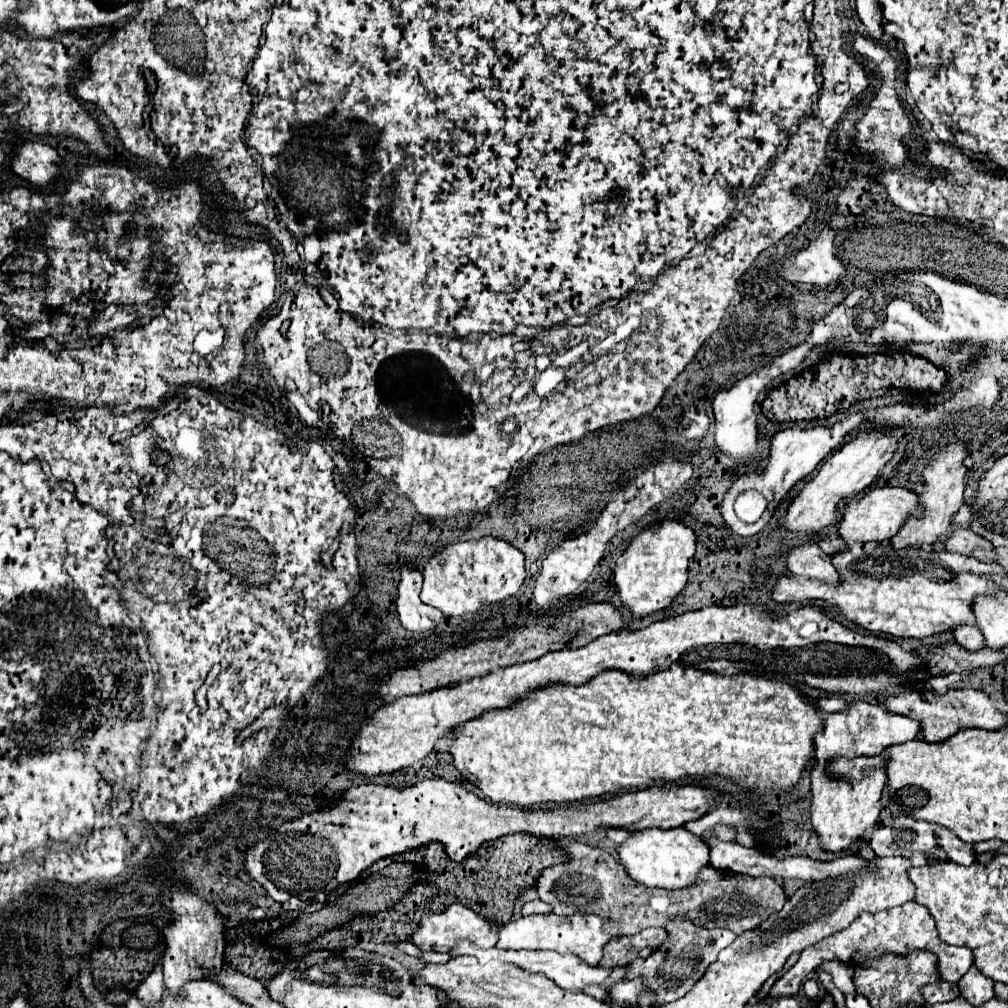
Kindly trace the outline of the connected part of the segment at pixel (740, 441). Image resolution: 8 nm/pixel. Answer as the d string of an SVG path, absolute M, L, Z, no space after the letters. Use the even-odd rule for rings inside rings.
M751 372L743 380L739 380L733 388L723 390L713 400L715 414L715 442L723 454L729 454L735 460L757 460L757 416L755 416L755 400L759 392L763 392L769 384L769 372Z

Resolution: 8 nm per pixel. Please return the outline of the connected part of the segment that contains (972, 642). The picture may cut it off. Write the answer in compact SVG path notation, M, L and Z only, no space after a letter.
M977 626L975 628L955 628L953 636L957 644L961 644L965 650L971 650L971 652L977 652L979 648L985 646L985 638Z

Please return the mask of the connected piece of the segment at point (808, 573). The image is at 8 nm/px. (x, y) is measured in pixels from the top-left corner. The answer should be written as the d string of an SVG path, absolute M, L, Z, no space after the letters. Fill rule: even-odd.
M805 544L791 550L787 556L787 568L797 576L805 576L833 586L841 584L839 572L831 564L831 556L827 556L817 544Z

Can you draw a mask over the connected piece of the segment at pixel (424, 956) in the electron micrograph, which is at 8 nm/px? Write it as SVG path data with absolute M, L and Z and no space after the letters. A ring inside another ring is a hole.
M419 949L419 956L417 957L423 961L423 963L440 964L449 960L450 955L448 953L440 953L435 951L423 952Z

